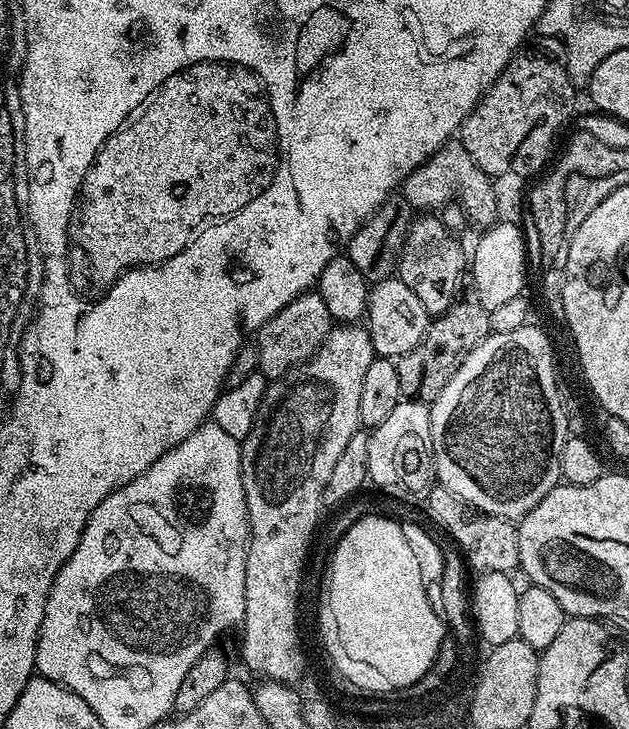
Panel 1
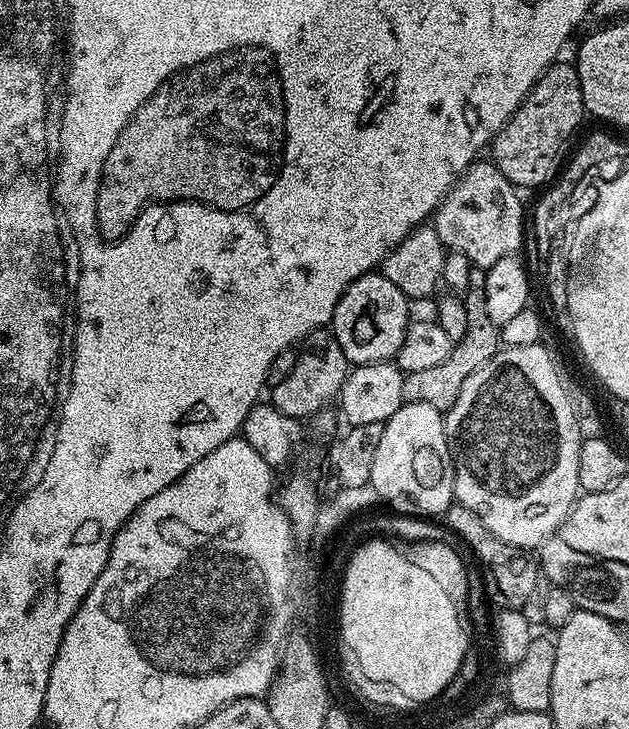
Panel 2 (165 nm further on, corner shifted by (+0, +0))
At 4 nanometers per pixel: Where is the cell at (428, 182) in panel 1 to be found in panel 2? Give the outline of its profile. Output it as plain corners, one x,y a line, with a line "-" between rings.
484,158
477,159
452,185
452,189
448,191
443,202
435,210
434,227
438,238
443,242
445,249
461,252
466,258
470,258
473,266
485,270
494,266
498,258
506,258
519,253
520,243
526,240
526,210
524,214
519,195
521,196
521,193
516,185
508,181
496,169
495,164

